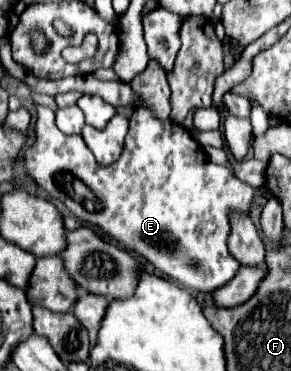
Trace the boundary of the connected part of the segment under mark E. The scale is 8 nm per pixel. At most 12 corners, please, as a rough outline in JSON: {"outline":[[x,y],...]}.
{"outline":[[37,106],[27,174],[193,292],[264,197],[149,108],[103,168]]}

